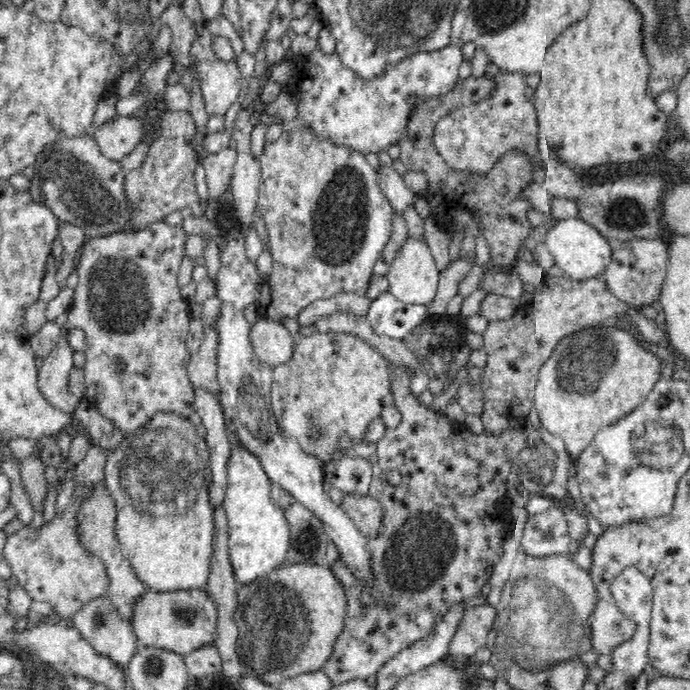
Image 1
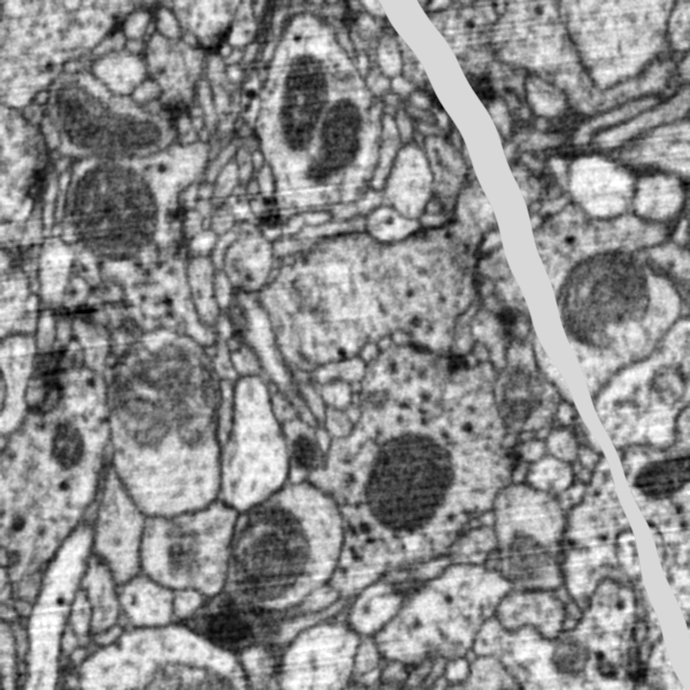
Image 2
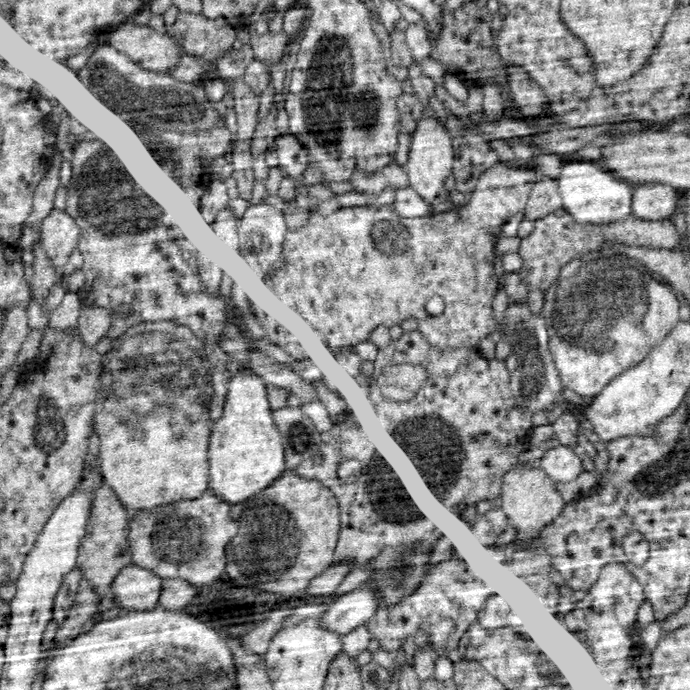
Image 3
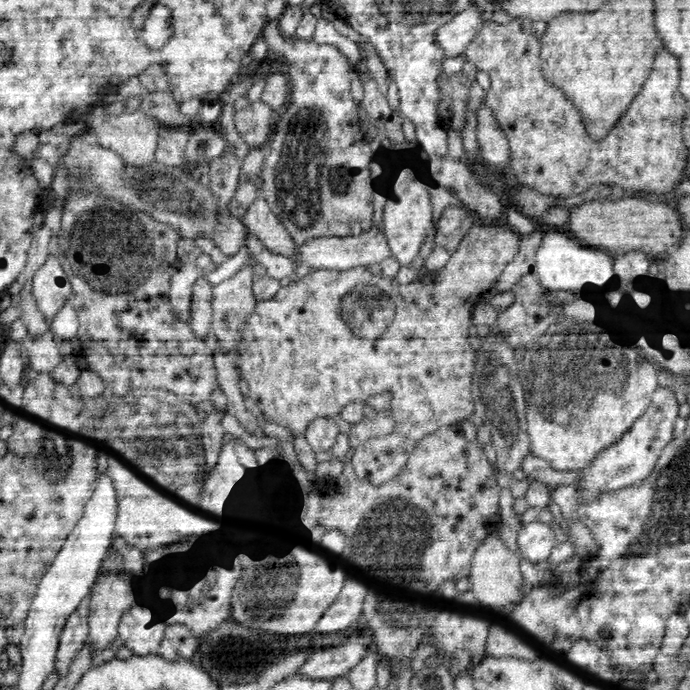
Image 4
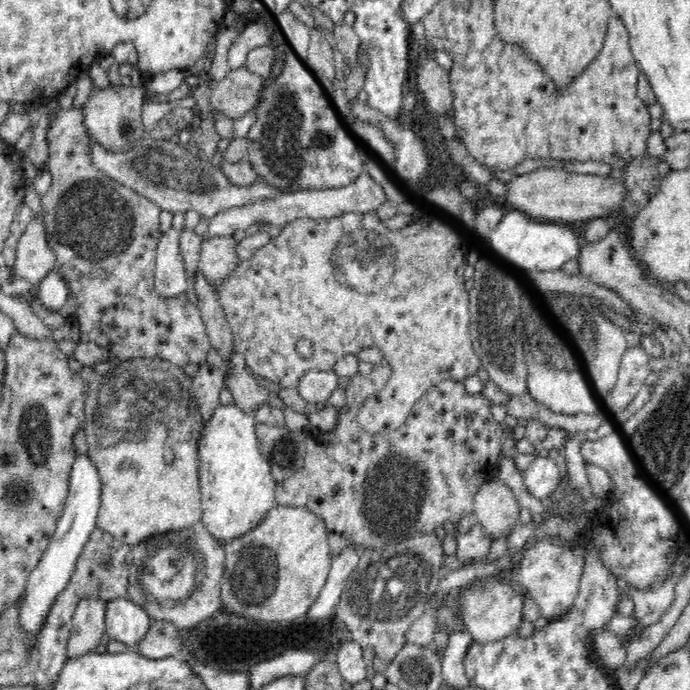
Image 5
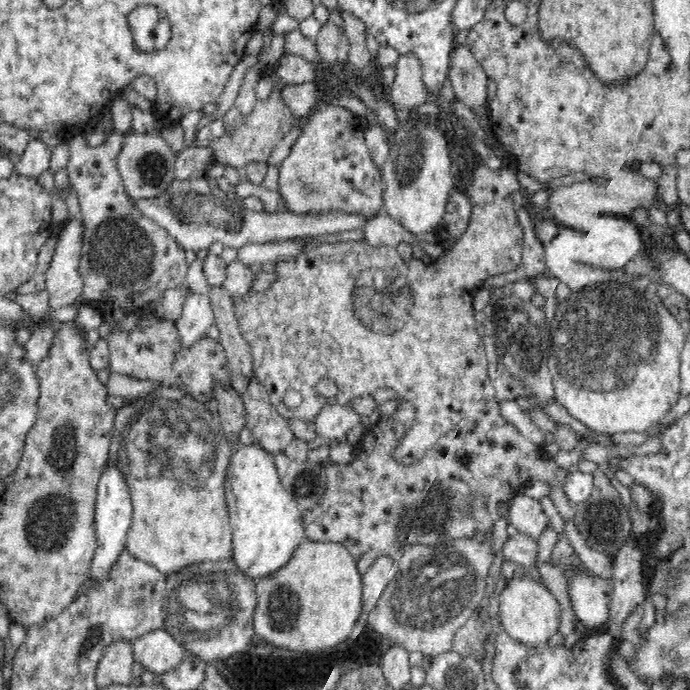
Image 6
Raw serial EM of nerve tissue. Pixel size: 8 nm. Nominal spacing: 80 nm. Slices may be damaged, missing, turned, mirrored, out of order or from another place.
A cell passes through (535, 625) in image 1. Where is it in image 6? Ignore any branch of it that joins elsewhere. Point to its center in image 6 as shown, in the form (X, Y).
(526, 513)

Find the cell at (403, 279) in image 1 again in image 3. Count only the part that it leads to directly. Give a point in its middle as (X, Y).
(432, 159)

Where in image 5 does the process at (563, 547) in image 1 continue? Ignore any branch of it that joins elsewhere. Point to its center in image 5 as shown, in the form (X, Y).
(542, 478)

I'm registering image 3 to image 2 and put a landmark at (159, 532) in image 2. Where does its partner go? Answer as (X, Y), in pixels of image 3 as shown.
(146, 521)

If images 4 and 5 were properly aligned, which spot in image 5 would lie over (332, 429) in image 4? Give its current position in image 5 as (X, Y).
(331, 385)

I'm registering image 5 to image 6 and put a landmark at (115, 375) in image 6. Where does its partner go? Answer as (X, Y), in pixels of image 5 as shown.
(87, 341)

